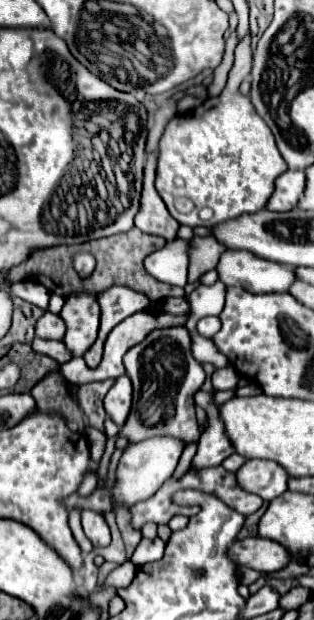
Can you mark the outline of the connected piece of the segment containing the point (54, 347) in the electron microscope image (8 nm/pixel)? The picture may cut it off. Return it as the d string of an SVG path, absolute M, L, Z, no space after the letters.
M37 337L37 341L33 341L31 347L33 347L37 353L49 355L49 357L55 359L59 365L63 365L63 363L67 363L67 361L73 359L71 351L63 345L63 341L45 341L45 339L39 339L39 337Z

